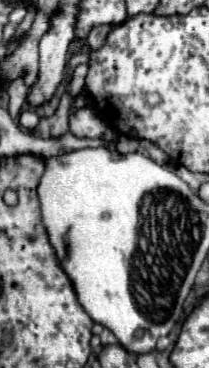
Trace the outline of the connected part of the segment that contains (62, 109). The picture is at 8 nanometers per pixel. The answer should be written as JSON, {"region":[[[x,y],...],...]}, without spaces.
{"region":[[[62,95],[60,99],[60,105],[58,105],[58,111],[52,115],[52,117],[46,117],[46,119],[40,119],[40,125],[34,129],[34,131],[42,131],[42,133],[64,133],[68,131],[68,119],[66,119],[66,113],[68,113],[68,97]]]}

